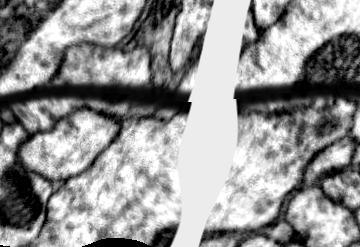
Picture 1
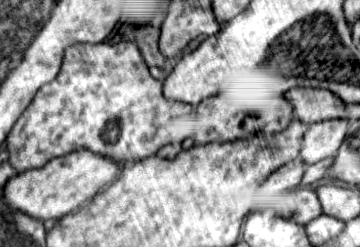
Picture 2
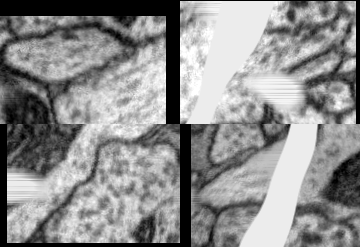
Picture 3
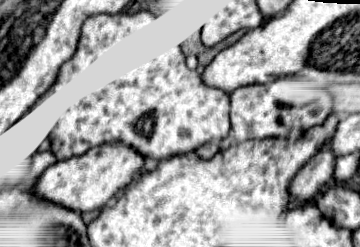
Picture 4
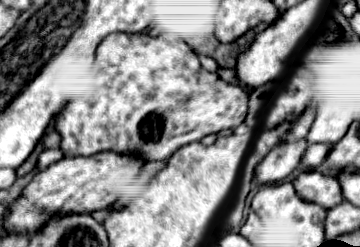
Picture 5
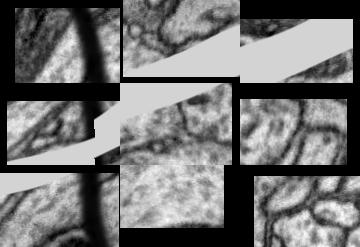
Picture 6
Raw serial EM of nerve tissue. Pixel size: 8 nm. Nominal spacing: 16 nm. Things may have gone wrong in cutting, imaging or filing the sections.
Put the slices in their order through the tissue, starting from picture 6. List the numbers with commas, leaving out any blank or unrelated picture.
6, 5, 4, 3, 2, 1

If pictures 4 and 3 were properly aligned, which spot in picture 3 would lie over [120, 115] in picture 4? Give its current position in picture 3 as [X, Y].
[124, 224]

